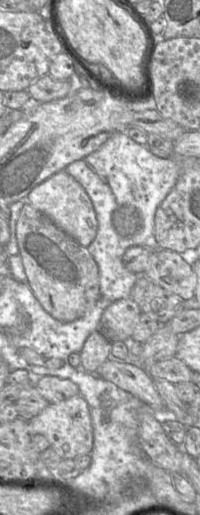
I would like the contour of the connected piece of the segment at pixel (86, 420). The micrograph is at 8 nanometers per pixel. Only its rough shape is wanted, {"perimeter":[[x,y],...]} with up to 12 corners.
{"perimeter":[[80,394],[28,421],[61,459],[90,455],[90,408]]}

